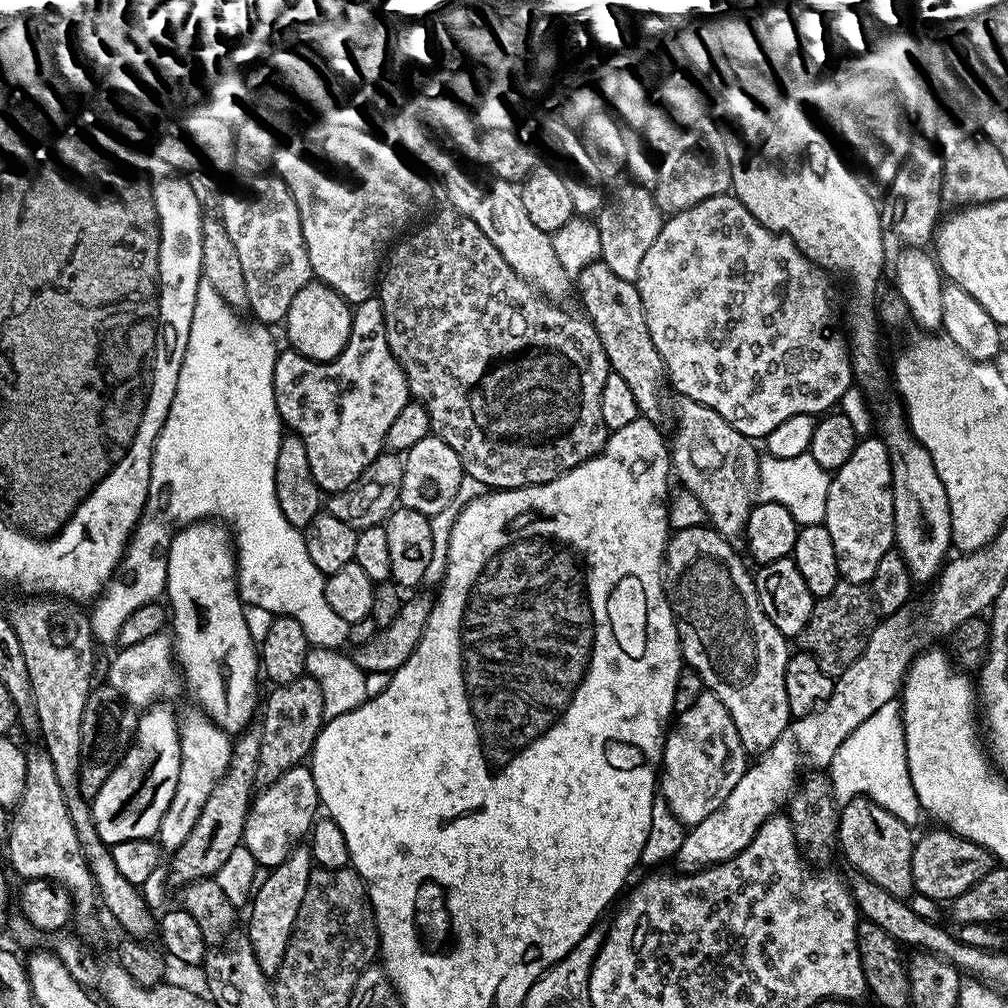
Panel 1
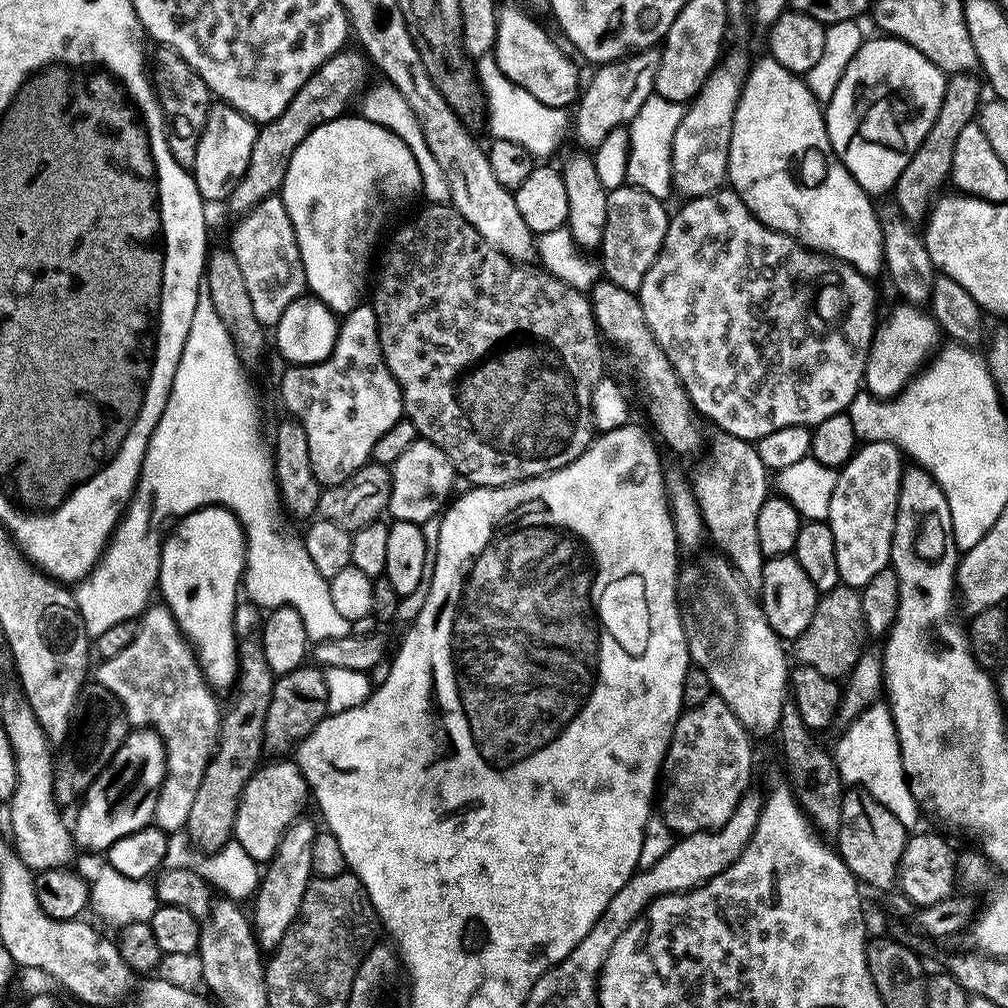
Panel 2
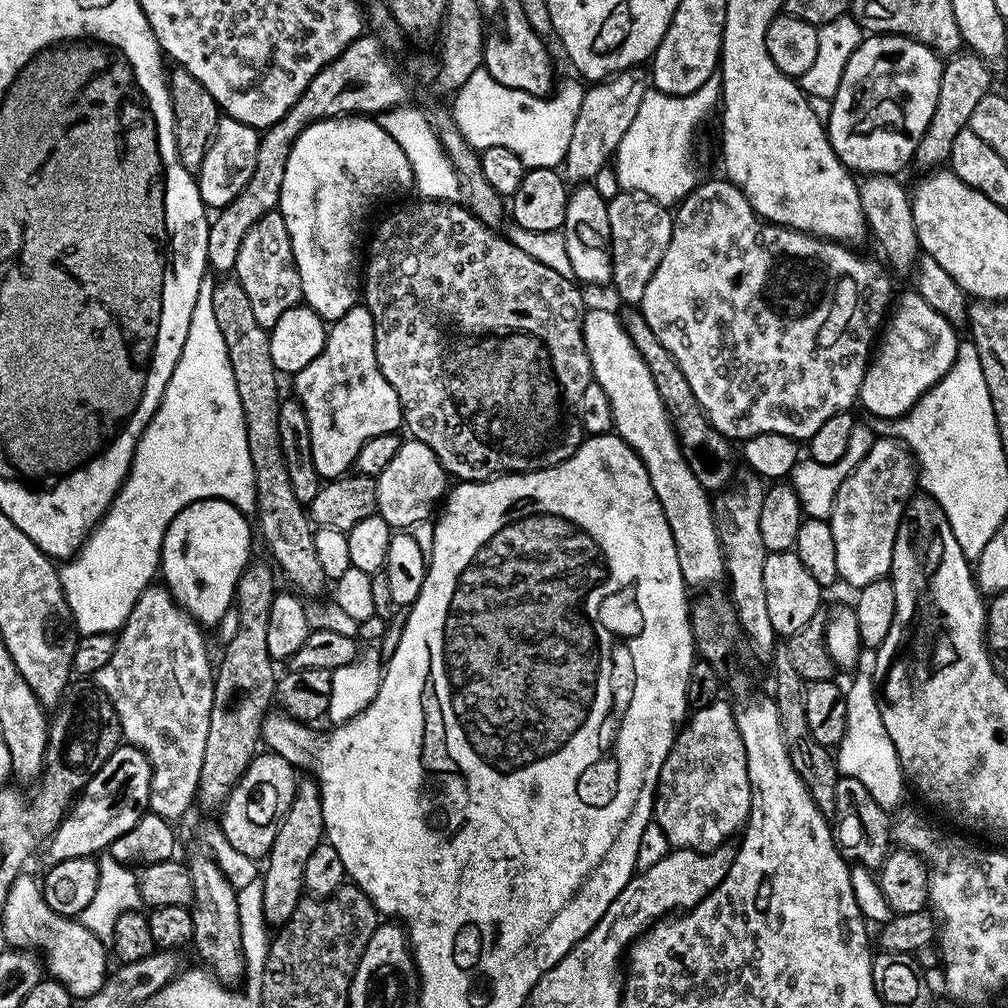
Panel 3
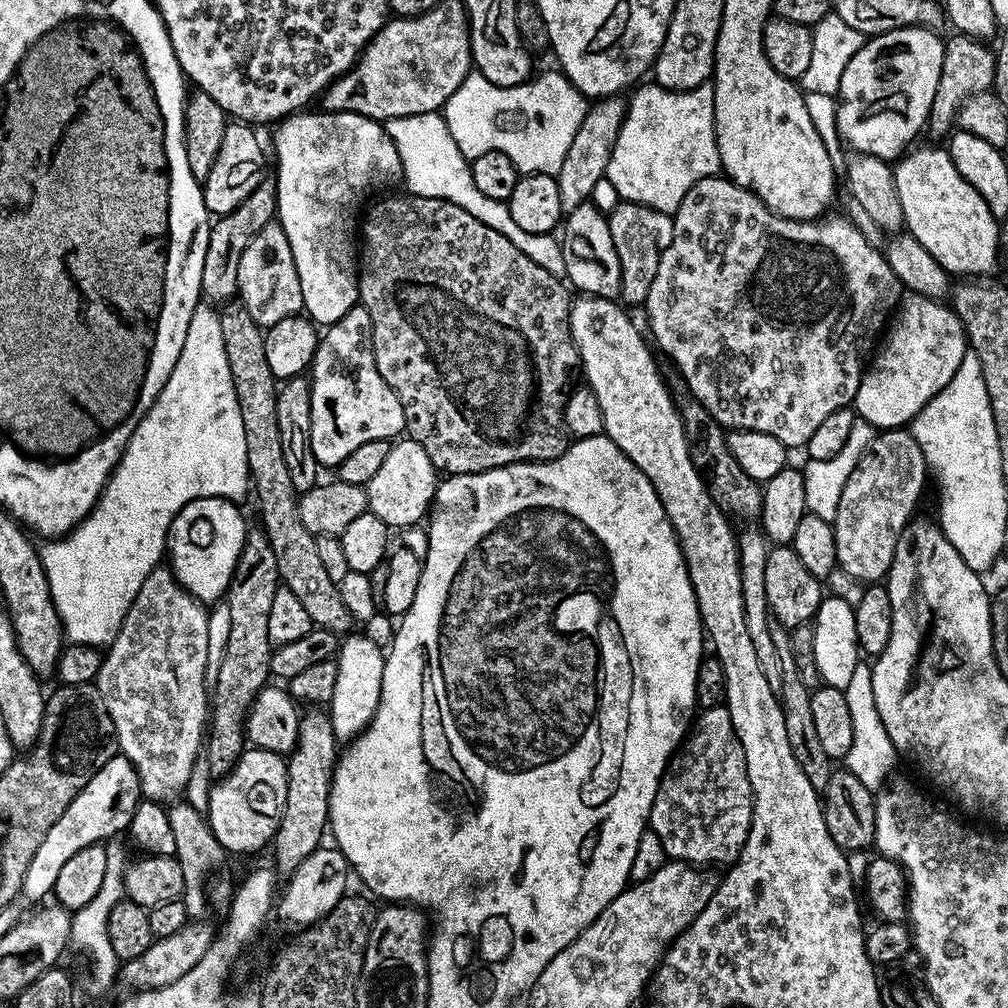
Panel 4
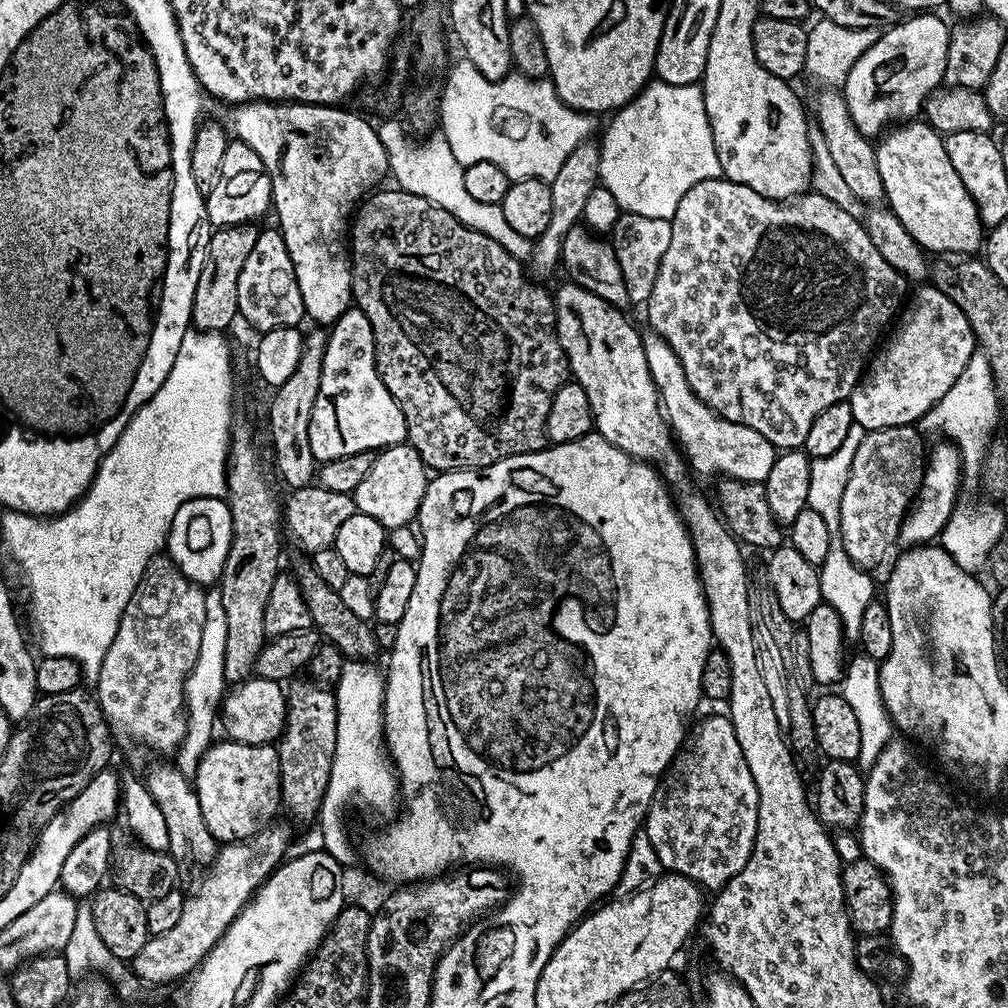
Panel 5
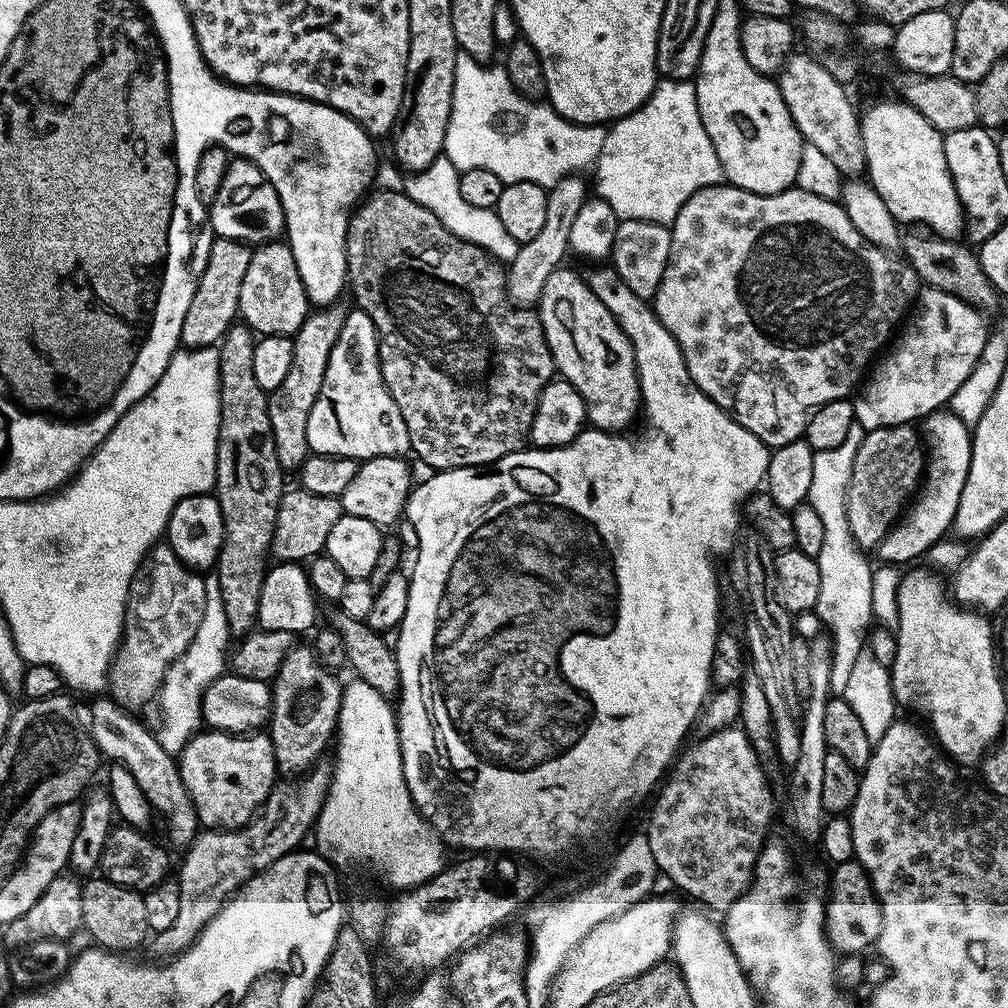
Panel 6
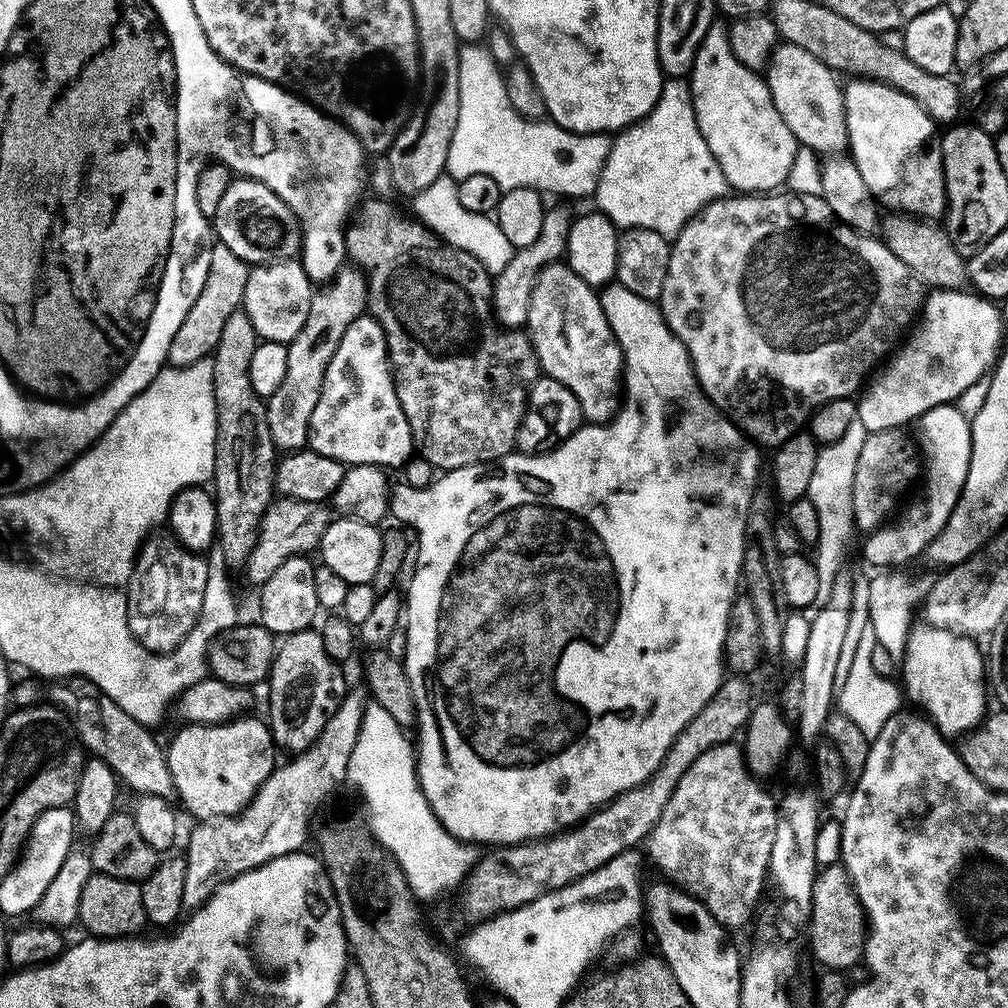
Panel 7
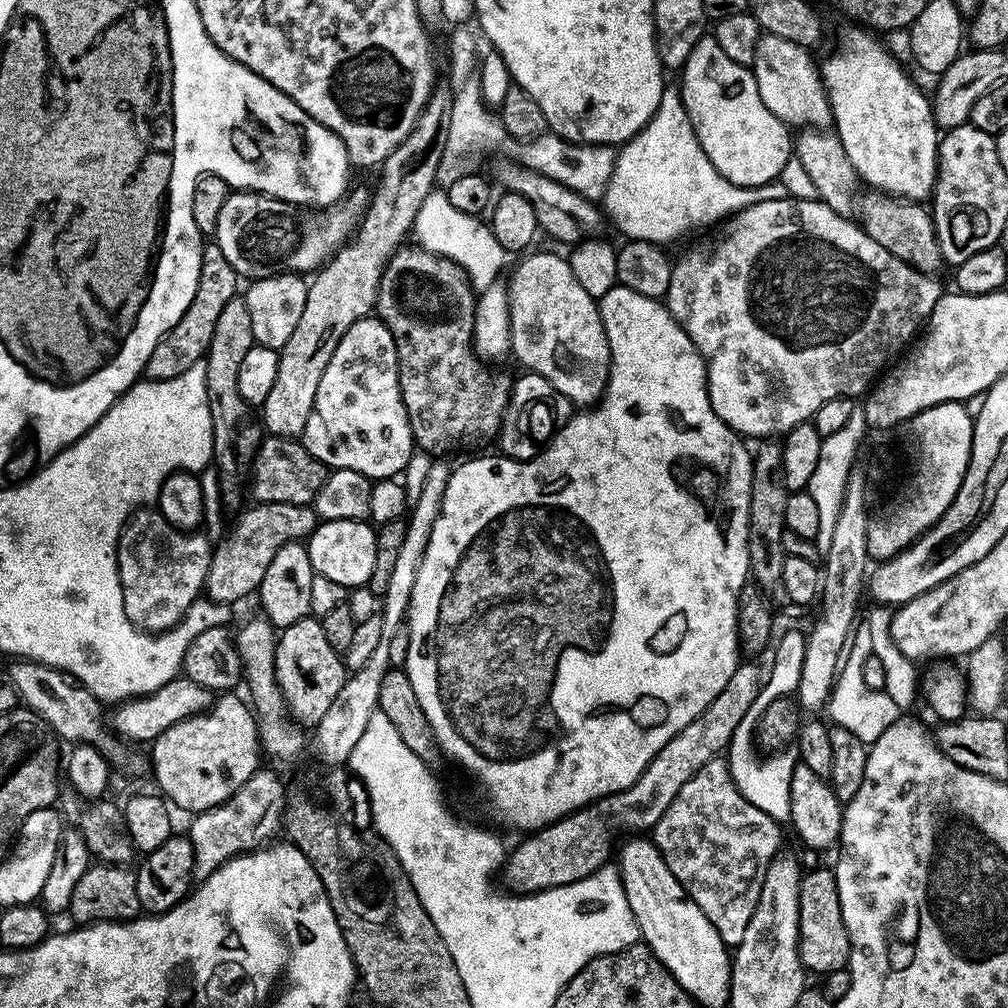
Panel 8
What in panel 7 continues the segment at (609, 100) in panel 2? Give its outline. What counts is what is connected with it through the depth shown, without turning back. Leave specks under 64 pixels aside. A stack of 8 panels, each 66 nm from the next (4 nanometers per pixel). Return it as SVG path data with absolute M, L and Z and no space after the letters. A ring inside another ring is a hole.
M549 207L542 218L542 231L538 233L538 239L530 246L515 249L506 268L494 276L492 310L495 319L505 329L519 329L527 321L530 294L536 276L547 264L555 264L565 255L567 236L570 234L573 219L573 213L568 213L566 209Z

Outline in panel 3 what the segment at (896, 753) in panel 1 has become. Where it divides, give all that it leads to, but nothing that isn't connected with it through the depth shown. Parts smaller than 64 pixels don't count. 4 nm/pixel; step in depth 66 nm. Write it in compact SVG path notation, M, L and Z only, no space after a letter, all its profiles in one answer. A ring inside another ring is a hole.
M858 677L852 685L847 685L846 699L846 734L840 739L834 752L836 766L840 769L841 776L858 778L858 782L862 782L866 790L870 790L878 806L889 810L899 809L900 799L904 796L904 788L906 789L906 777L900 768L894 742L890 742L890 734L886 734L886 726L882 726L880 701L874 680L872 684L870 677Z

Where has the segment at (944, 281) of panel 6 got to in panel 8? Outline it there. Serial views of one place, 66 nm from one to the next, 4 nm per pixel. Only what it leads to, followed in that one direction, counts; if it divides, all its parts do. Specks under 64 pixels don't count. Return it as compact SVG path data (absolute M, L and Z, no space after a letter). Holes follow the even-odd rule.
M868 190L865 193L858 200L858 223L864 232L870 234L878 246L890 250L894 258L902 258L902 262L911 268L929 274L939 273L939 268L943 269L945 263L932 226L931 211L923 203L902 200L899 196L889 196L886 192Z

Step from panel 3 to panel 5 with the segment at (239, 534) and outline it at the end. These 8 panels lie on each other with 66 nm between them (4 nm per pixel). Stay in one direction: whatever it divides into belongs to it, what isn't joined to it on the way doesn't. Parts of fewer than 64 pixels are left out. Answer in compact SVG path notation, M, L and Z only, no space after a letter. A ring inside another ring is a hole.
M194 496L172 513L172 525L168 531L167 555L195 584L212 586L219 581L226 566L226 554L230 554L232 519L227 499L220 496Z

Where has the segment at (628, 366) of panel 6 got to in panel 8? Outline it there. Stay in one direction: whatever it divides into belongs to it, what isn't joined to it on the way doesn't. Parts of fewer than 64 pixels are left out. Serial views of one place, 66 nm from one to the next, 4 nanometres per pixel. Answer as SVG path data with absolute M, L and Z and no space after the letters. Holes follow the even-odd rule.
M533 251L533 256L525 255L520 265L512 272L512 281L507 281L506 287L508 290L508 309L510 310L510 338L512 339L511 355L516 355L516 360L521 364L521 369L538 374L542 378L546 378L546 382L550 382L550 386L554 386L554 390L558 390L562 394L566 394L566 398L571 400L576 406L592 406L599 401L604 395L605 388L608 387L608 366L612 359L610 354L610 346L606 338L606 330L602 326L602 318L600 317L600 309L597 301L579 285L577 278L571 270L569 261L563 256L555 256L552 252L536 252Z

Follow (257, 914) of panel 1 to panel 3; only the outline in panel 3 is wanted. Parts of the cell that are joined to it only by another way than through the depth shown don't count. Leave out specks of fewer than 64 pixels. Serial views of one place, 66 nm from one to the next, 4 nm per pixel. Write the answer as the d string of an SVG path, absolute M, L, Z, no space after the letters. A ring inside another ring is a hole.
M297 779L296 797L294 802L290 802L290 810L286 810L286 814L278 826L278 834L274 834L274 846L270 846L266 857L268 869L264 868L262 872L264 882L262 886L262 910L264 911L266 922L270 926L282 925L294 914L294 910L299 906L306 892L304 886L304 867L306 862L310 862L310 854L314 854L314 850L325 839L320 785L316 783L315 779L307 779Z

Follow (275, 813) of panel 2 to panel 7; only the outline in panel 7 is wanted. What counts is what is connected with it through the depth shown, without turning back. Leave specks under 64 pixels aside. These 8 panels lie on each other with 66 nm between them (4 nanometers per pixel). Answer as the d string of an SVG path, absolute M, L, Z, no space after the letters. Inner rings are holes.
M253 714L237 716L222 724L188 724L166 744L166 755L170 778L174 780L176 796L184 803L184 808L197 821L212 819L215 816L238 817L255 798L256 791L277 768L278 749L272 742L272 729L263 719Z

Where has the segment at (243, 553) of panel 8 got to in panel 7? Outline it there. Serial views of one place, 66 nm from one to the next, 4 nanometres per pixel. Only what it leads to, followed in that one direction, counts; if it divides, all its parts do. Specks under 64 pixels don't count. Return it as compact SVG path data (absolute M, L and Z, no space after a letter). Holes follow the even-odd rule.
M273 499L264 511L264 517L260 519L256 544L248 556L246 571L249 582L253 586L262 585L266 578L270 578L270 574L274 574L274 570L278 570L278 566L282 566L282 562L286 562L286 558L315 553L322 542L322 534L326 534L326 526L331 524L333 519L333 513L327 503Z

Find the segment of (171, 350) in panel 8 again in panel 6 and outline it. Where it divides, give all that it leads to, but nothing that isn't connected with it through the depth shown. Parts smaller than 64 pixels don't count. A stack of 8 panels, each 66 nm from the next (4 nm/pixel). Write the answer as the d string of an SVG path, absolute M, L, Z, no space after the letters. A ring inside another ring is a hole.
M225 236L213 239L210 254L206 258L206 270L202 270L194 298L190 298L190 310L186 310L186 318L182 318L180 342L185 349L210 348L223 341L224 335L237 319L242 278L246 278L252 254L253 249L241 240L231 240Z

